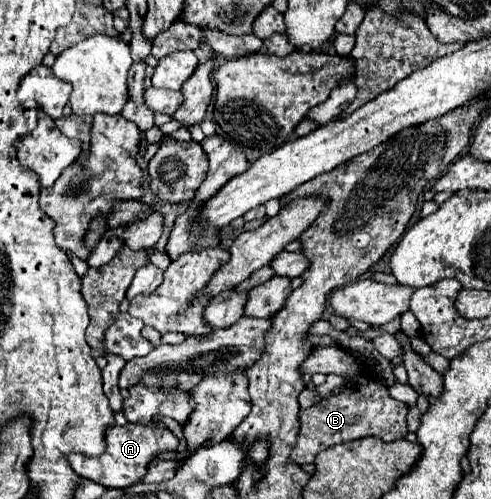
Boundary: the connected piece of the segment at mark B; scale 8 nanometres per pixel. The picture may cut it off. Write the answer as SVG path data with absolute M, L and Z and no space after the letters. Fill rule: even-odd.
M363 367L363 373L347 377L343 389L337 395L321 399L309 409L301 409L299 413L301 429L291 457L299 465L305 465L305 463L313 463L319 451L353 439L363 439L363 437L379 437L383 441L403 439L407 435L405 417L407 417L407 405L393 399L387 387L377 377L369 375L369 371Z

